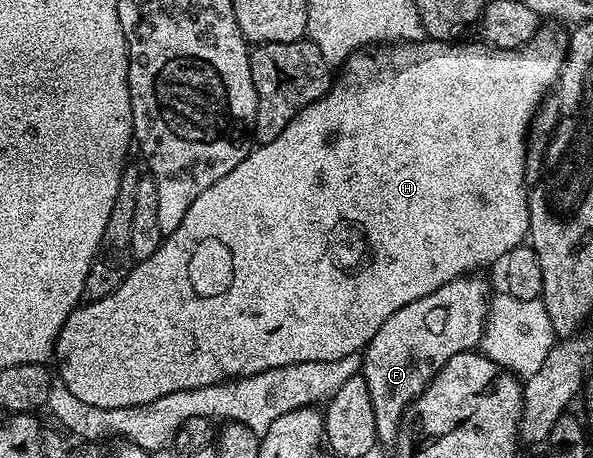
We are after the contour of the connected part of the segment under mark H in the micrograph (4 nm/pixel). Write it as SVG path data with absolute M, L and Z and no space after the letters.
M542 24L538 28L537 34L521 49L494 49L493 46L484 43L478 43L478 45L461 44L465 43L422 39L404 43L385 43L377 48L366 47L352 53L340 70L340 73L342 72L341 78L338 81L336 78L330 84L329 90L315 103L311 103L303 111L299 111L299 115L295 115L295 119L291 119L291 123L287 123L287 127L283 127L283 135L279 135L279 139L266 141L250 148L248 155L243 159L243 163L239 163L239 167L235 167L235 171L227 171L227 175L223 175L223 179L219 179L219 183L211 183L211 187L207 187L207 191L203 191L203 195L199 195L199 199L195 199L195 203L191 203L190 209L187 210L187 216L183 218L183 223L179 223L179 227L174 233L168 234L162 240L161 245L155 251L155 255L147 255L147 259L136 262L133 270L127 275L127 279L123 279L123 283L119 283L119 287L115 287L115 291L111 291L111 295L107 295L98 301L82 303L69 314L67 323L63 323L63 327L57 336L56 376L61 377L68 390L81 402L91 403L94 407L109 409L137 407L140 404L153 403L171 392L208 387L220 381L253 376L257 372L267 371L269 368L287 367L289 364L307 363L308 361L343 359L344 356L352 353L361 353L375 335L375 331L379 331L379 327L383 327L383 323L387 323L387 319L391 319L391 315L395 315L395 311L399 311L399 307L407 307L407 303L415 303L415 299L423 299L423 295L431 295L431 291L439 291L439 287L443 287L455 279L476 274L478 271L485 271L481 269L487 268L488 265L496 266L501 258L507 255L507 251L526 244L529 235L529 189L527 188L527 181L525 185L527 138L533 116L538 112L541 101L558 84L561 68L565 62L565 53L569 50L569 38L566 30L556 29L553 25Z

